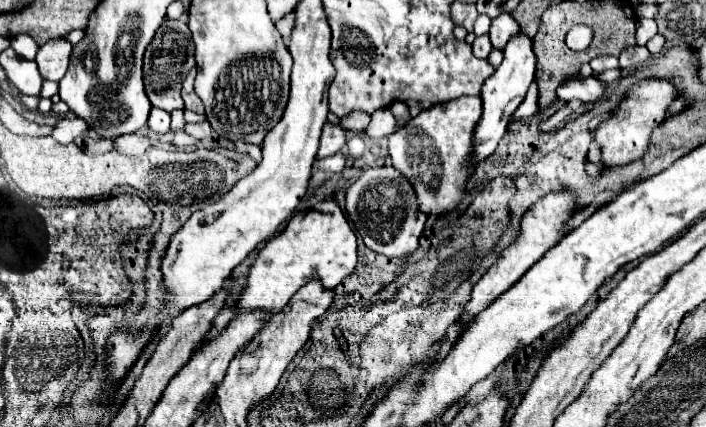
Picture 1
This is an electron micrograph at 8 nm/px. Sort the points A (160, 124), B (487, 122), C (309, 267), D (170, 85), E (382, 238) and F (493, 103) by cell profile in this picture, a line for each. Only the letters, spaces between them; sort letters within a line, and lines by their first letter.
A
B F
C
D
E

